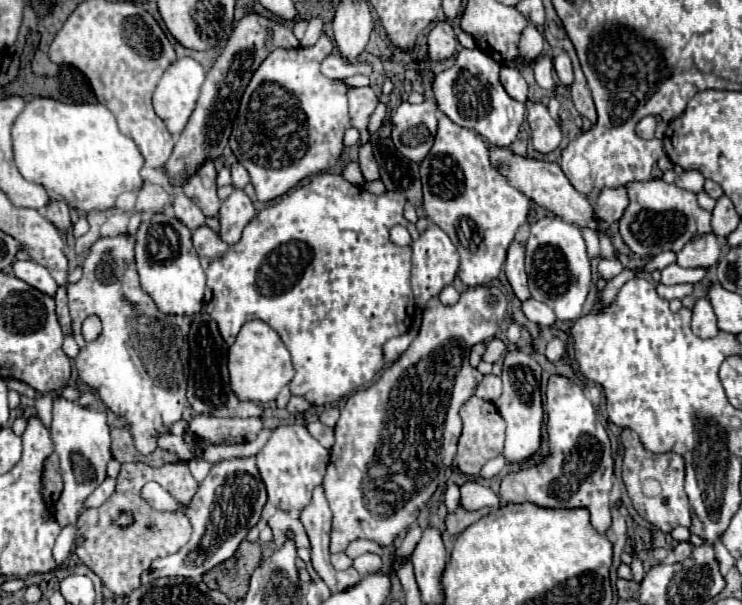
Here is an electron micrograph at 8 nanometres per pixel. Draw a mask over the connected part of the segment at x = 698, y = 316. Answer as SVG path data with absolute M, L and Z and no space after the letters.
M702 298L692 310L692 332L700 338L714 338L720 330L716 326L716 314L710 300Z

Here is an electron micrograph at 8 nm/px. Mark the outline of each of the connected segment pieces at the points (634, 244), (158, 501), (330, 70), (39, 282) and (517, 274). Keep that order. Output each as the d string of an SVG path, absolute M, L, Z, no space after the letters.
M662 178L630 182L628 190L630 206L620 218L620 234L622 240L630 246L630 250L638 256L654 256L662 250L678 252L690 238L698 234L708 234L712 230L710 212L698 206L694 192L684 192L674 184L666 184Z
M156 482L144 484L144 488L142 488L140 494L142 494L142 498L144 498L154 510L174 512L174 510L182 508L182 504L178 504L178 502L174 500L174 496L172 496L166 488L162 488L160 484L156 484Z
M330 54L324 62L322 62L322 74L328 78L346 78L346 76L354 76L354 74L370 74L372 66L364 60L356 62L356 64L346 64L342 62L342 58L338 54Z
M16 260L16 262L12 264L12 274L14 274L16 278L24 280L26 284L34 286L36 290L42 290L44 294L50 294L50 296L56 294L58 284L56 284L54 278L50 276L50 272L48 272L44 266L32 262L32 260Z
M514 240L508 246L504 272L506 272L506 278L508 278L514 294L520 300L528 300L530 290L528 290L528 278L526 278L526 272L524 272L524 246L518 240Z

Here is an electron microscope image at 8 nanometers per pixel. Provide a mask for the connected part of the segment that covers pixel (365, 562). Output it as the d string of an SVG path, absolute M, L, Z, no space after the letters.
M362 554L354 560L354 568L360 572L360 576L366 576L366 574L372 574L374 570L380 570L382 568L382 560L378 554Z

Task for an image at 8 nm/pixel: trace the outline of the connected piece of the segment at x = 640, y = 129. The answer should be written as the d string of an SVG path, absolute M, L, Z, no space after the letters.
M654 116L642 118L642 120L638 122L638 126L636 126L636 134L638 134L640 138L646 138L646 140L654 138L654 130L656 130L656 118L654 118Z

